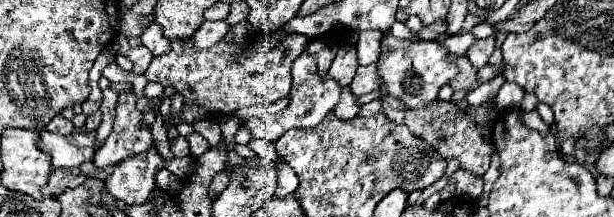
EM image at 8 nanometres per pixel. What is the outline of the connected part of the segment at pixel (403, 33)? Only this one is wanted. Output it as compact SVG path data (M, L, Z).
M395 21L393 23L393 27L391 27L391 31L389 31L393 37L399 37L399 39L415 39L415 33L411 33L409 31L409 27L405 25L405 23L399 23L399 21Z

